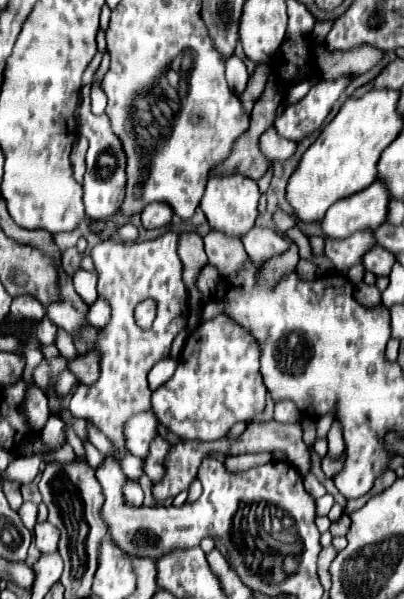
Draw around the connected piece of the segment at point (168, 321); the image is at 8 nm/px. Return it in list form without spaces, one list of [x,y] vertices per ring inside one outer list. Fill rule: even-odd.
[[[168,231],[156,240],[126,246],[126,250],[124,244],[104,240],[90,252],[98,270],[98,294],[110,302],[112,320],[104,330],[100,330],[100,338],[96,342],[96,348],[104,352],[100,380],[90,388],[80,384],[68,410],[74,418],[94,422],[104,434],[108,434],[118,450],[122,424],[130,416],[150,410],[152,390],[146,382],[150,368],[168,356],[174,338],[186,328],[190,314],[188,294],[182,282],[182,262],[178,258],[178,240],[180,236],[177,233]],[[148,298],[156,302],[156,320],[150,330],[142,330],[134,322],[134,308],[140,304],[140,300]]]

